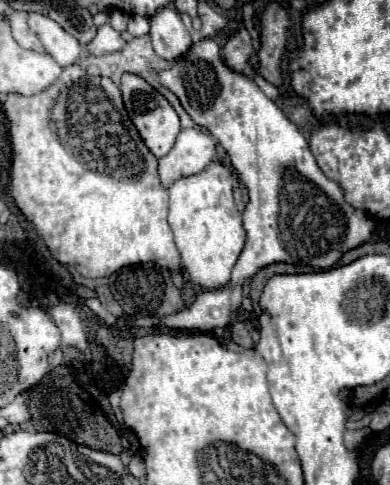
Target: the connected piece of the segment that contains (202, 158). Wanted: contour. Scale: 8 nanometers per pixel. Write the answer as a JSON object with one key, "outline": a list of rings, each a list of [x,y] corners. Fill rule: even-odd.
{"outline":[[[182,129],[168,155],[158,159],[158,175],[162,187],[170,187],[182,177],[200,173],[212,159],[216,159],[214,139],[198,129]]]}

